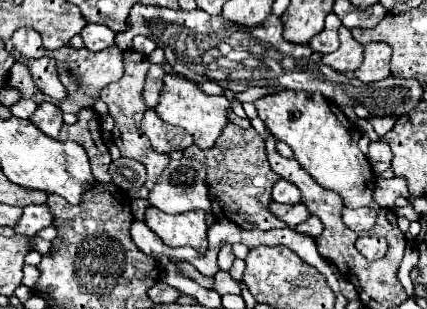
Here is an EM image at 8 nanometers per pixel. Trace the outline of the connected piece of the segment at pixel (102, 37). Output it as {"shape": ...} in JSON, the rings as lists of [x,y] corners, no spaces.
{"shape":[[[87,24],[83,28],[83,42],[85,42],[87,50],[99,52],[103,48],[109,48],[109,46],[113,46],[113,38],[115,38],[115,32],[107,30],[107,26]]]}

